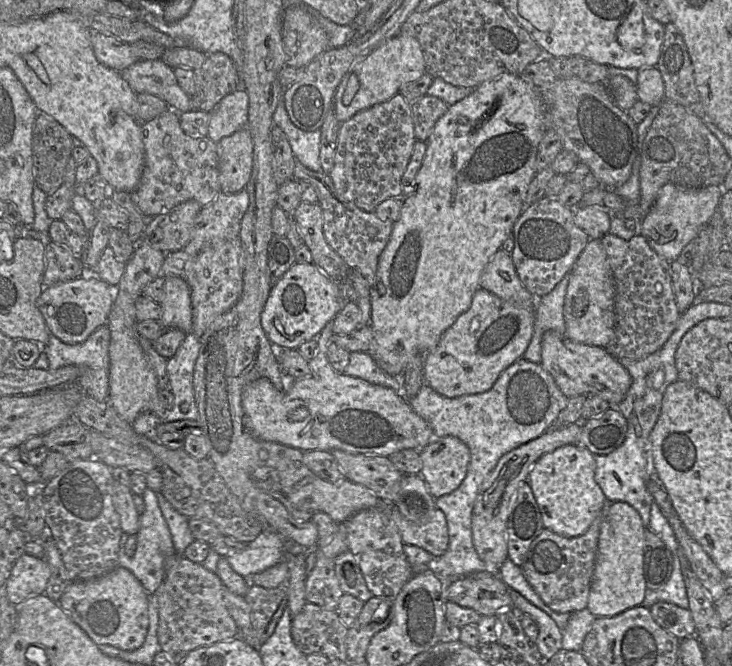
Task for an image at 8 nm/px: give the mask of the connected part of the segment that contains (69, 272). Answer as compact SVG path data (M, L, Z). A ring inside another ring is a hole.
M50 242L45 246L43 288L81 277L84 263L69 246Z

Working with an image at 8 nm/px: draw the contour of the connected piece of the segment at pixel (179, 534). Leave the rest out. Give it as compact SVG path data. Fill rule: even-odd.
M156 492L158 504L169 528L176 554L183 555L185 549L194 540L187 517L181 515L160 493Z

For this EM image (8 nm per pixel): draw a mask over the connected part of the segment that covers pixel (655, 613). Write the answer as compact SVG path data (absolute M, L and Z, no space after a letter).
M657 602L649 609L657 624L678 639L695 636L696 626L689 609L669 602Z

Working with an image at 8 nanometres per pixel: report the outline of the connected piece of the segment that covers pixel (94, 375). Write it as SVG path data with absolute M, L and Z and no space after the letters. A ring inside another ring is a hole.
M106 324L98 327L85 341L77 344L66 344L49 334L48 342L43 345L43 352L49 360L49 369L58 369L66 365L83 368L83 373L75 384L82 390L82 395L88 395L98 401L107 401L109 395L109 345L110 329Z

